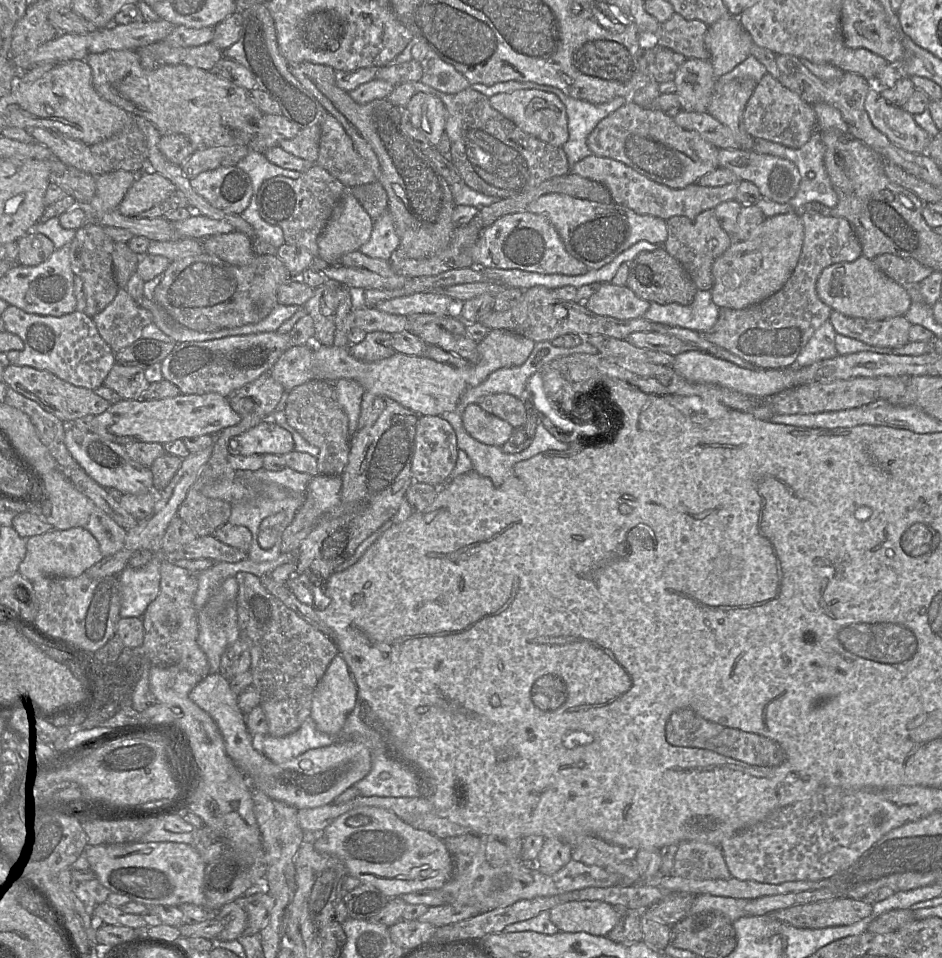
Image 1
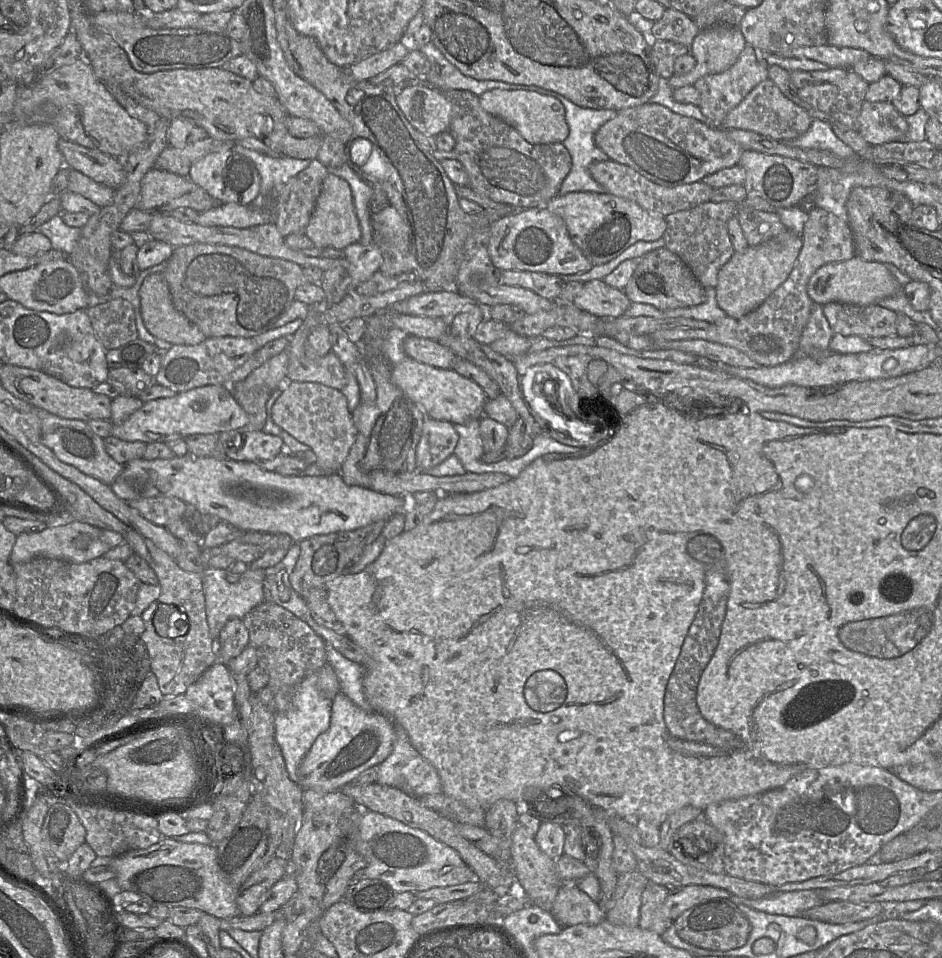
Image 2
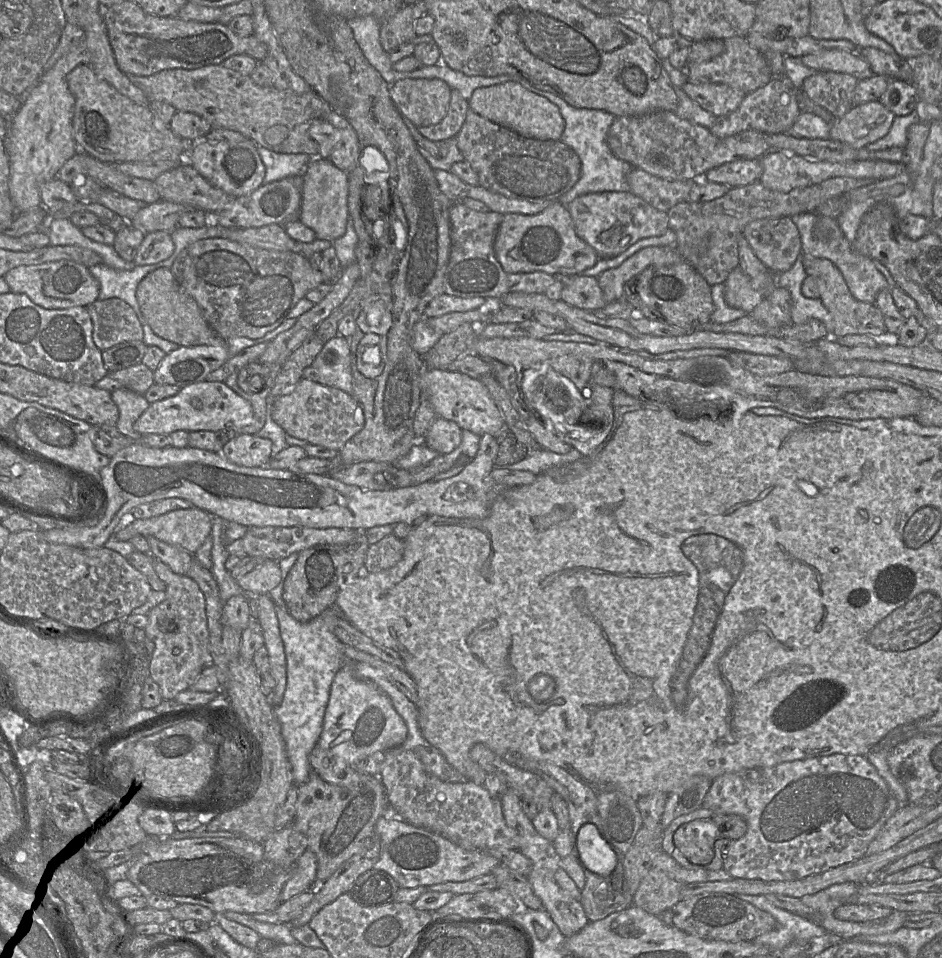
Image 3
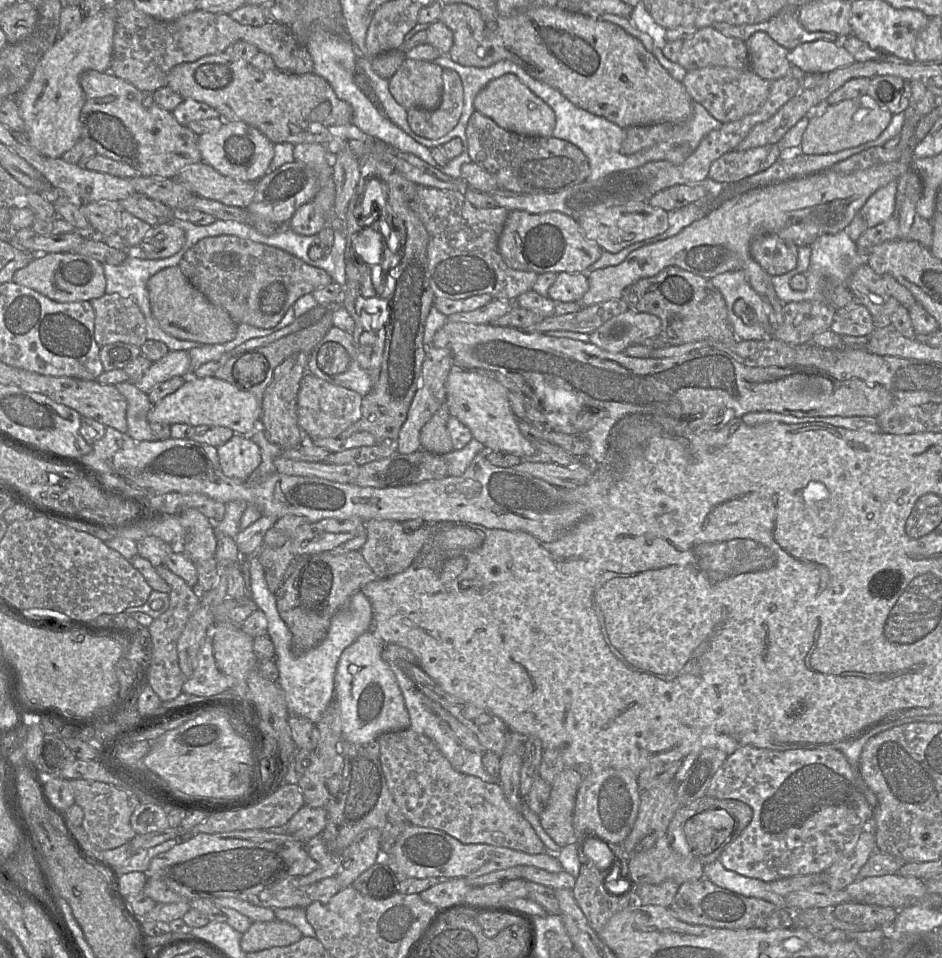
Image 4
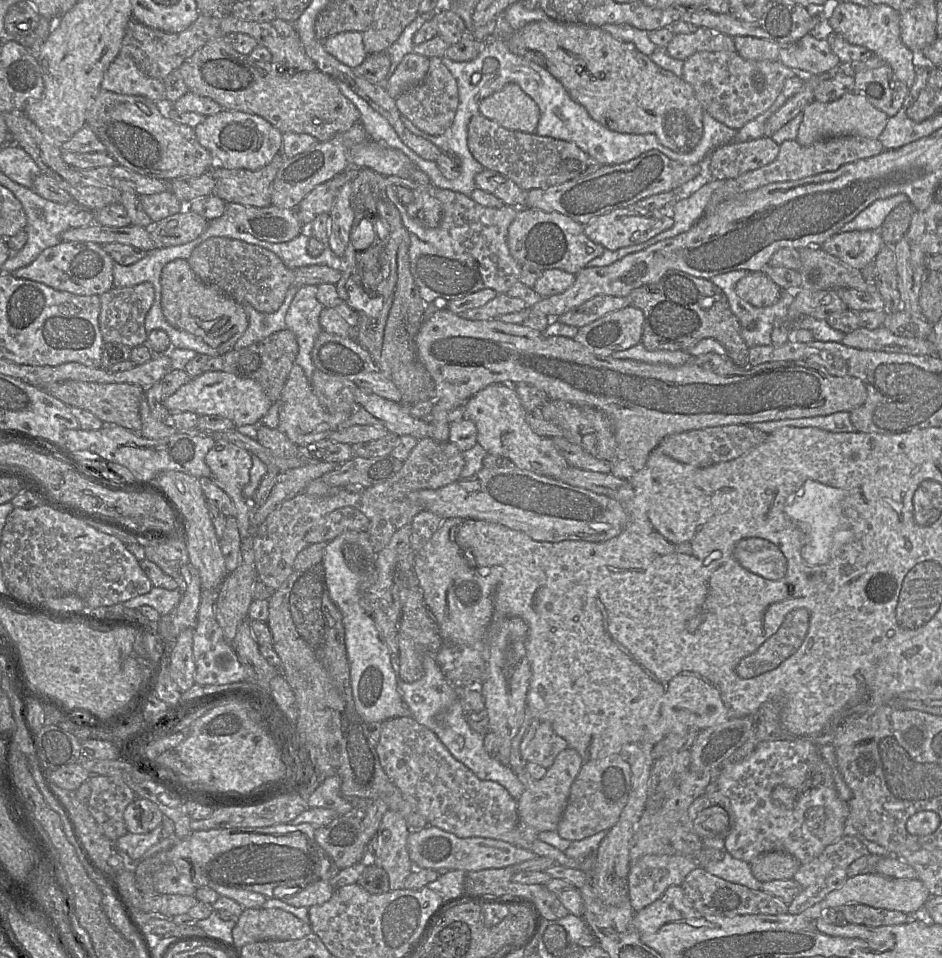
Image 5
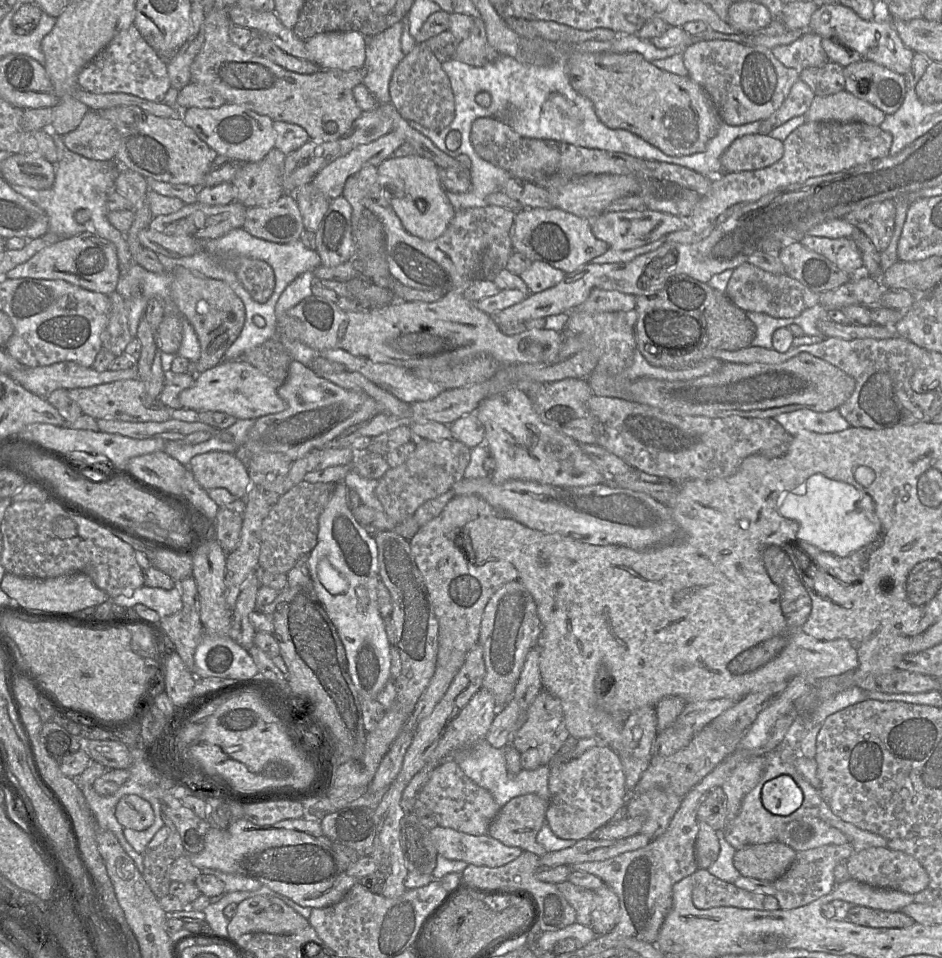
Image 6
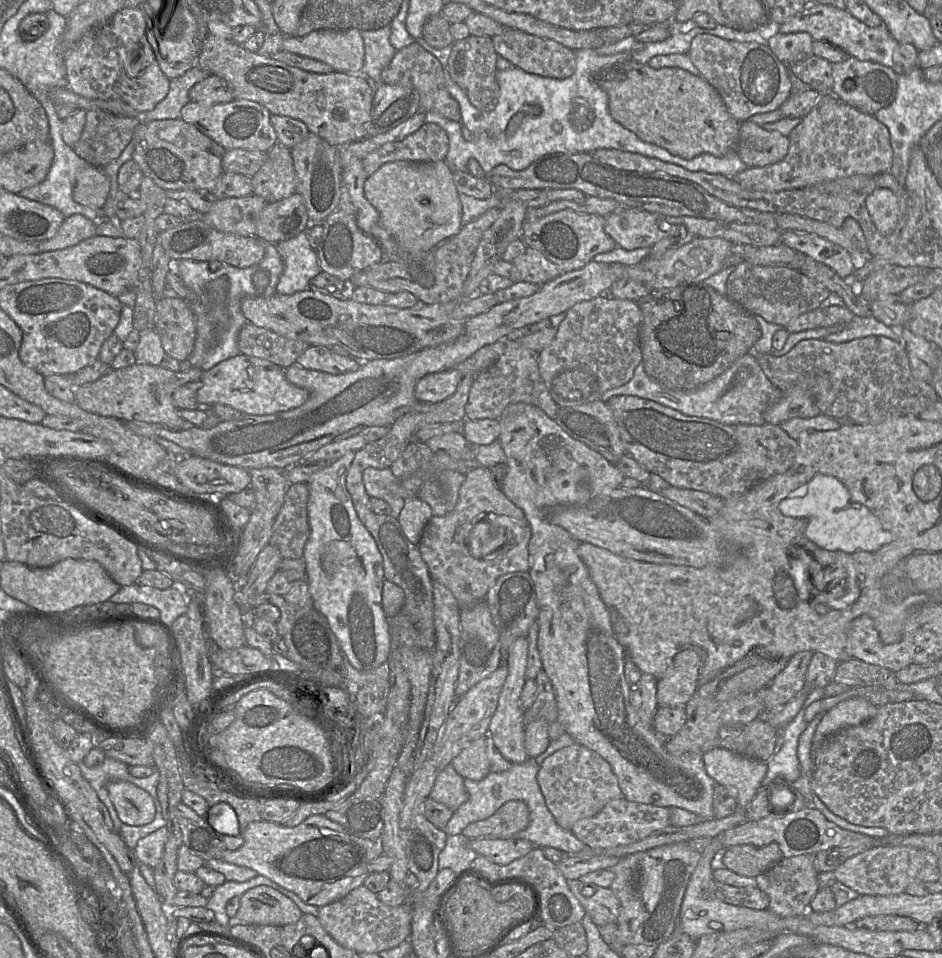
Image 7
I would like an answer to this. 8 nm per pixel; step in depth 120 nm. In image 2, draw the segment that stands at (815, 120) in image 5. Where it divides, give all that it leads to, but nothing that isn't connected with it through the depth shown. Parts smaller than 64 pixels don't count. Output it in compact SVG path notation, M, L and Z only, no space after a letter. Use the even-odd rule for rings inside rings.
M863 101L857 132L871 146L903 141L908 123L891 103Z

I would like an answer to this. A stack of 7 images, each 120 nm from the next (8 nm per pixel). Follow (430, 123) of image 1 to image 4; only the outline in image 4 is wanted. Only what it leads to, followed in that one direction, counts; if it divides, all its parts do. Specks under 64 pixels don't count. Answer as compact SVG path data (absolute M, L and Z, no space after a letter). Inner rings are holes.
M405 59L389 79L389 91L404 109L439 107L443 93L443 68L432 61Z

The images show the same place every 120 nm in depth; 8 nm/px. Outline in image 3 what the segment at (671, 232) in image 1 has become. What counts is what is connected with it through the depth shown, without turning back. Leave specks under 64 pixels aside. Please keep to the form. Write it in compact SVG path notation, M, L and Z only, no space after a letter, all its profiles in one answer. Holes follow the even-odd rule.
M834 177L784 193L768 189L758 180L748 185L731 187L723 196L711 201L676 204L667 212L668 226L676 233L675 247L683 259L712 286L724 283L730 272L739 266L738 241L750 222L815 212L826 200L874 182L870 179Z

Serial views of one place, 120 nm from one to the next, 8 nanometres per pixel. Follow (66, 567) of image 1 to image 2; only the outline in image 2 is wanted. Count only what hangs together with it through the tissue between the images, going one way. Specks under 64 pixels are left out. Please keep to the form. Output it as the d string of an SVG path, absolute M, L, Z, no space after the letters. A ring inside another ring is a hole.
M73 521L61 526L47 527L40 532L16 536L9 562L13 566L13 564L29 561L33 557L48 557L80 564L104 556L110 548L100 539L98 527Z

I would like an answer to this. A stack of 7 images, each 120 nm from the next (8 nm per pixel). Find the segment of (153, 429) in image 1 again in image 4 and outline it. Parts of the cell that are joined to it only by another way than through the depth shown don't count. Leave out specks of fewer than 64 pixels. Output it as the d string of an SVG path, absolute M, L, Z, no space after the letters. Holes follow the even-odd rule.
M215 376L187 377L180 388L153 404L147 414L149 423L160 422L169 425L185 423L192 427L222 426L230 428L234 433L240 435L250 435L256 429L259 418L260 405L251 392L242 390Z

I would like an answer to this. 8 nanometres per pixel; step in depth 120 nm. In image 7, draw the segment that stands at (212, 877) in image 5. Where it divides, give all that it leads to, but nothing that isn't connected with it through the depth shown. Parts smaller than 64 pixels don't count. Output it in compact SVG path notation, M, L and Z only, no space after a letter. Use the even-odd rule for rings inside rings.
M311 815L295 827L259 820L249 823L244 831L244 843L237 850L225 849L220 852L220 860L245 866L265 876L281 887L295 893L304 903L322 907L335 902L350 891L362 885L370 875L369 864L383 854L380 837L377 840L357 837L341 824L325 815Z

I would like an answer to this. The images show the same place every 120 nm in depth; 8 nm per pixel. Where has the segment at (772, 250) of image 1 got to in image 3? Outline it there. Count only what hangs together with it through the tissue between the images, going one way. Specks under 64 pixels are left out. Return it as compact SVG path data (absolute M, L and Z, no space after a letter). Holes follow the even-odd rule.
M739 266L730 272L724 286L726 303L747 315L763 300L763 295L753 288L750 277Z

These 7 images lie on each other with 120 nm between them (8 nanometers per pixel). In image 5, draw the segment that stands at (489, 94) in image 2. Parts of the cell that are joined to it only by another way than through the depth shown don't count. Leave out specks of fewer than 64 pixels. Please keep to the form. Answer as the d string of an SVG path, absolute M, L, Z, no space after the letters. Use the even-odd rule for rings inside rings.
M515 83L481 100L479 112L500 126L535 134L540 110L538 105Z

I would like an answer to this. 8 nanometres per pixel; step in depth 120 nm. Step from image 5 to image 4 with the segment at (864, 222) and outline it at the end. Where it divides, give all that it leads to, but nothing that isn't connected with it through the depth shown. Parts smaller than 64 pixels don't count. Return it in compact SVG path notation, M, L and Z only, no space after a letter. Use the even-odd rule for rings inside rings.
M893 180L874 192L862 206L860 214L867 227L873 227L892 217L895 208L897 181Z

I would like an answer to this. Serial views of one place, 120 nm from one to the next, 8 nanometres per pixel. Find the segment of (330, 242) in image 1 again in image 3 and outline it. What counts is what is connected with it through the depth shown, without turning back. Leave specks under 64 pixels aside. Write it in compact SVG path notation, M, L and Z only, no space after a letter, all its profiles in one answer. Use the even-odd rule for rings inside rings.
M321 157L313 158L303 171L300 221L316 233L317 239L333 242L345 234L349 222L348 180L348 173Z

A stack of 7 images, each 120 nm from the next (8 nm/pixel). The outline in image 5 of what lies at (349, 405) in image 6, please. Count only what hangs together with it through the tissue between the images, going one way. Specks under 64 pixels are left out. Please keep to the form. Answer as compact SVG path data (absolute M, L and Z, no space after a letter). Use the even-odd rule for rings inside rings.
M297 363L292 366L277 402L279 402L277 428L297 446L327 439L332 431L338 429L339 424L352 415L351 412L330 413L314 394L309 379Z

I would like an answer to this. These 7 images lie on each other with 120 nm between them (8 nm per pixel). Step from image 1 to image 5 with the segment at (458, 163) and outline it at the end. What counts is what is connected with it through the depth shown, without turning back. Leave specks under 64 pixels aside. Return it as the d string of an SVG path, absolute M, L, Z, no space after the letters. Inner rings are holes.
M480 113L468 123L467 144L472 156L484 169L505 175L526 191L546 189L584 177L603 167L572 142L509 130Z

